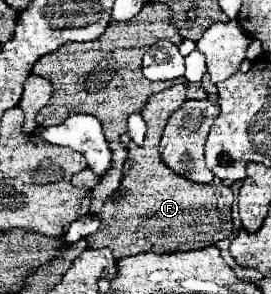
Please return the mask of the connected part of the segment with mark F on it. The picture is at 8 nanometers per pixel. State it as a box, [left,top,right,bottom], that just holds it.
[86,83,232,259]

